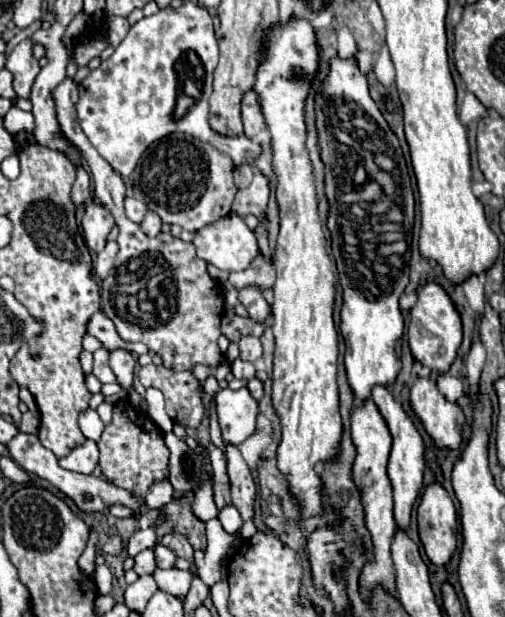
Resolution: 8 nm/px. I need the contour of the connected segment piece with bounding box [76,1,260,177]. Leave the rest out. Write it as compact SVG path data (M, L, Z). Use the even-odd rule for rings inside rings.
M184 1L176 9L160 9L156 15L140 19L130 27L112 57L102 61L98 69L90 71L90 75L80 81L76 113L82 131L94 149L122 177L134 171L148 145L176 131L216 145L216 149L230 155L236 165L244 161L250 163L260 155L258 143L244 135L222 137L208 125L208 97L212 93L212 71L216 61L218 43L214 39L212 17L192 1ZM178 91L194 101L180 119L174 117Z

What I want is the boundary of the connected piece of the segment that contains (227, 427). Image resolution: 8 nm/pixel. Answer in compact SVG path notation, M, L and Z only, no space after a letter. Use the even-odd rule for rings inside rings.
M242 387L238 391L220 389L216 393L216 405L224 441L240 445L254 433L258 417L258 401L250 395L248 387Z

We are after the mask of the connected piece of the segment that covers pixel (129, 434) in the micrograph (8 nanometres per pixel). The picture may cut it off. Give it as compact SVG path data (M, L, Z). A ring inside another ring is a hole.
M120 399L114 405L114 419L106 425L102 439L98 441L100 449L100 469L104 477L116 487L128 489L134 495L144 497L146 489L154 481L162 481L168 477L168 447L164 445L162 431L152 423L148 415L136 411L128 399Z

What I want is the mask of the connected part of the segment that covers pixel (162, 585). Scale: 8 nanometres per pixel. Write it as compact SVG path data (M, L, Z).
M156 569L154 579L158 583L158 589L172 593L174 597L180 597L180 601L184 601L192 583L192 573L180 569Z

